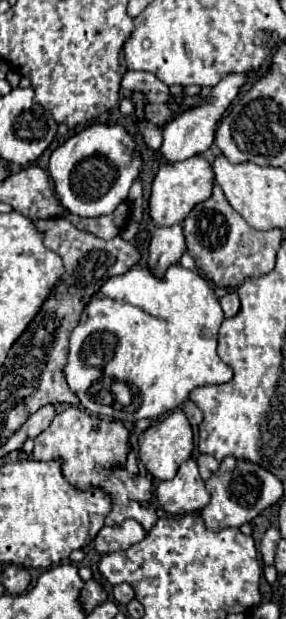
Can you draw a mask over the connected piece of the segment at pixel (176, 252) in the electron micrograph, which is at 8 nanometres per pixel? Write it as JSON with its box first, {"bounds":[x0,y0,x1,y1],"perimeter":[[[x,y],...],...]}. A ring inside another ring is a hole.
{"bounds":[147,224,185,274],"perimeter":[[[181,224],[161,226],[151,236],[147,264],[157,274],[163,274],[163,270],[167,270],[171,262],[179,262],[183,252],[185,252],[185,238],[183,238]]]}

